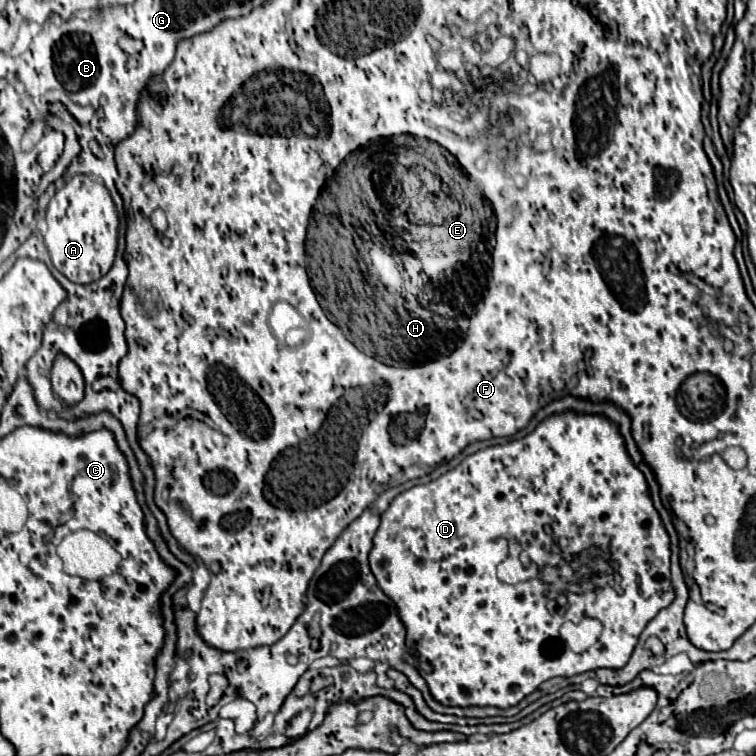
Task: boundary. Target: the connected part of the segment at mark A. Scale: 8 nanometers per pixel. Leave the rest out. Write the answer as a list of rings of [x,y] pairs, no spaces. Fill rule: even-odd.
[[[77,174],[73,178],[69,178],[65,182],[65,186],[59,188],[55,192],[55,196],[51,198],[45,220],[49,226],[47,234],[45,234],[45,244],[47,244],[47,250],[51,254],[53,266],[61,274],[65,274],[75,284],[89,284],[89,282],[95,282],[109,272],[109,268],[113,266],[113,260],[115,260],[115,252],[117,252],[119,216],[117,216],[117,208],[113,204],[113,198],[103,182],[93,180],[89,174]]]

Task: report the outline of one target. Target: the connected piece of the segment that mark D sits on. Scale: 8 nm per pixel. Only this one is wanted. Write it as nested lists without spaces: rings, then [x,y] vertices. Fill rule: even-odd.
[[[565,410],[561,414],[547,416],[525,438],[511,440],[507,444],[499,444],[499,446],[493,446],[493,448],[483,448],[483,450],[467,456],[459,466],[455,466],[447,474],[439,476],[437,480],[413,486],[413,488],[401,492],[399,496],[395,496],[393,502],[389,504],[389,508],[381,516],[381,526],[379,526],[377,534],[375,534],[375,538],[373,538],[373,550],[369,554],[369,566],[371,566],[371,572],[377,578],[379,588],[397,606],[399,618],[401,618],[401,622],[405,626],[405,632],[407,632],[407,642],[405,644],[411,646],[411,642],[413,642],[415,648],[417,648],[417,654],[431,664],[431,674],[423,674],[423,678],[425,678],[425,682],[427,682],[427,686],[431,690],[431,696],[437,702],[441,702],[443,706],[461,706],[461,708],[469,708],[469,706],[513,708],[525,696],[535,692],[541,686],[541,682],[547,682],[551,678],[557,678],[557,676],[569,678],[569,676],[577,676],[577,674],[583,674],[583,672],[589,672],[589,670],[597,670],[597,668],[621,670],[629,662],[629,658],[633,654],[633,648],[637,644],[637,638],[643,632],[643,628],[649,624],[649,620],[653,620],[659,610],[667,608],[675,600],[675,590],[671,586],[671,570],[669,570],[669,566],[671,566],[671,540],[669,540],[669,534],[667,534],[667,530],[665,530],[665,526],[661,522],[659,512],[653,506],[653,500],[651,500],[651,494],[649,494],[649,486],[647,486],[647,480],[645,480],[643,472],[631,462],[631,458],[627,454],[625,440],[621,436],[621,432],[619,432],[619,424],[615,424],[615,422],[611,422],[611,420],[607,420],[605,416],[599,416],[599,414],[581,414],[581,412],[573,412],[573,410]],[[555,536],[557,538],[565,536],[569,540],[569,546],[565,550],[565,558],[567,560],[569,560],[569,556],[567,556],[569,552],[583,552],[587,546],[597,546],[597,548],[609,548],[613,560],[619,564],[619,570],[615,574],[613,584],[609,582],[607,586],[603,586],[605,590],[585,592],[583,594],[583,598],[581,598],[583,604],[585,604],[583,608],[563,610],[559,606],[561,602],[559,602],[557,594],[553,594],[549,590],[549,584],[545,584],[545,578],[543,580],[527,580],[527,582],[511,586],[511,584],[499,582],[497,576],[495,576],[497,564],[501,560],[505,560],[505,556],[507,556],[507,540],[517,538],[525,546],[525,556],[531,558],[533,562],[537,562],[539,566],[545,566],[549,562],[549,542],[547,540],[555,540]],[[581,618],[597,618],[603,624],[603,632],[601,632],[601,636],[599,636],[595,646],[591,646],[589,650],[585,650],[581,654],[575,654],[559,638],[559,628],[561,628],[561,624],[565,620],[577,622]]]

